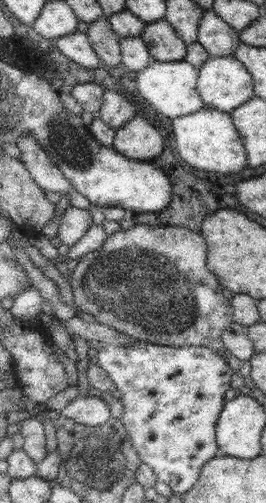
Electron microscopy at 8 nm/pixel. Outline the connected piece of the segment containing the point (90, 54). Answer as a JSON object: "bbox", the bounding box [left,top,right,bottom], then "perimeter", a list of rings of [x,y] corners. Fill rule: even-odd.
{"bbox":[56,31,100,69],"perimeter":[[[78,31],[62,36],[56,41],[56,45],[62,55],[86,69],[96,69],[100,63],[98,54],[94,51],[86,33]]]}

